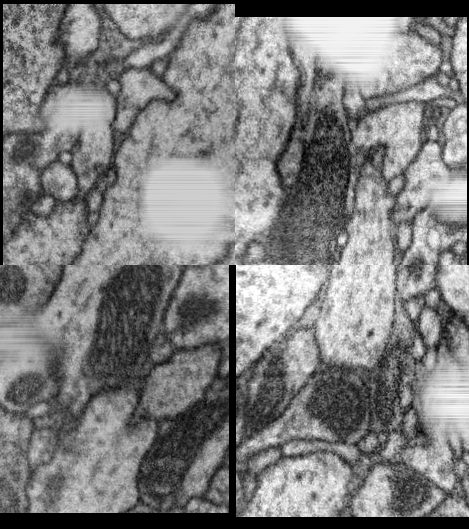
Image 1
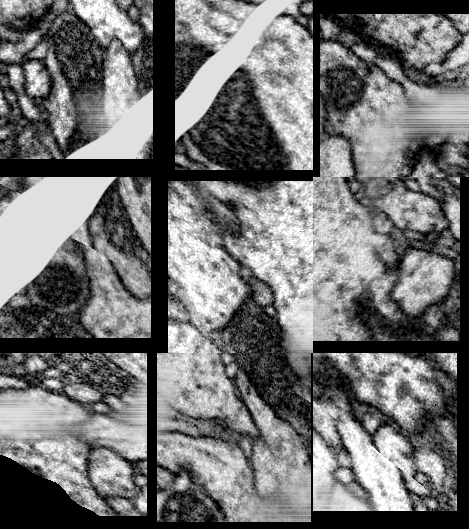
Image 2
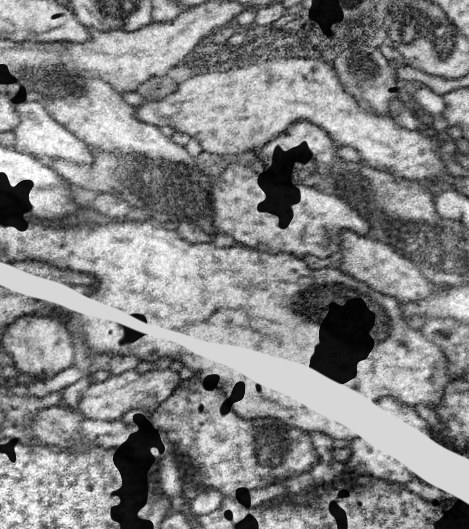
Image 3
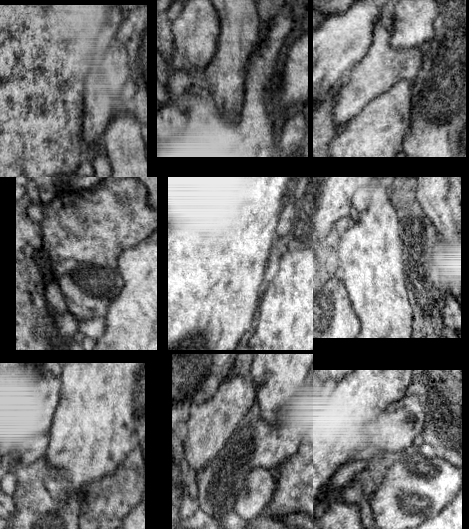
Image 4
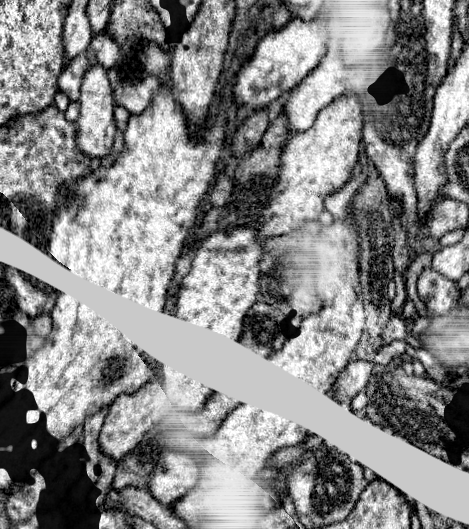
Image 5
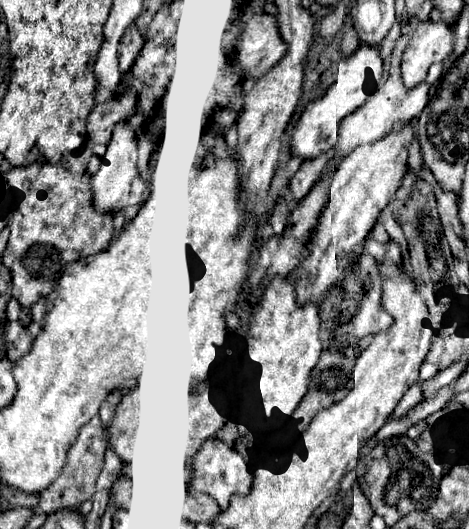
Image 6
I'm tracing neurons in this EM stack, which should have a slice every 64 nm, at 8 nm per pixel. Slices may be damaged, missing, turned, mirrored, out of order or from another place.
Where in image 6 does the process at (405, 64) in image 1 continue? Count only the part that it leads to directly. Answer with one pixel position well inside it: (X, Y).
(430, 44)

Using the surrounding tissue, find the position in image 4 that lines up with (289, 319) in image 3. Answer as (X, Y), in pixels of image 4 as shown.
(188, 301)

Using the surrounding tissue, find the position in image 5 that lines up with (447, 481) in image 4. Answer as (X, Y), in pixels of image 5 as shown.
(360, 483)

